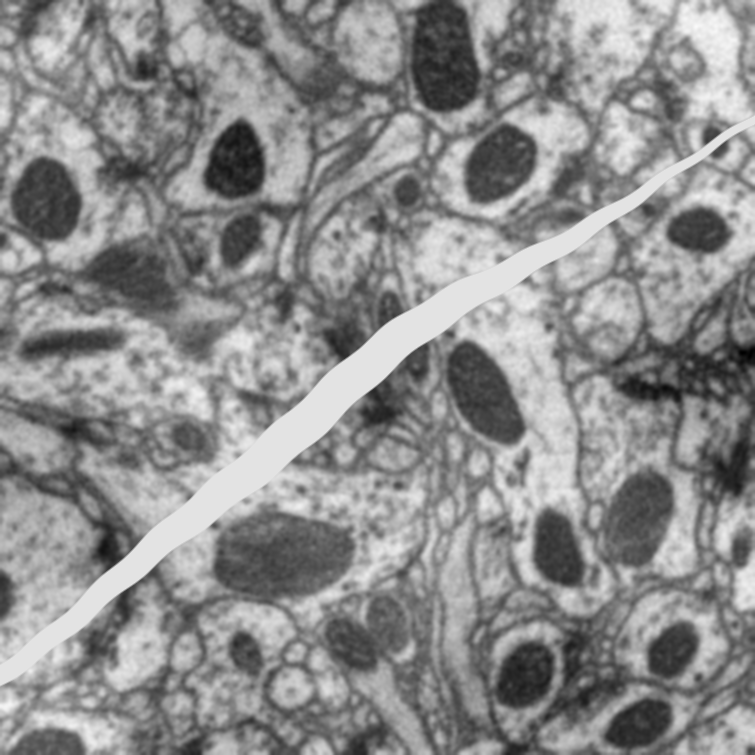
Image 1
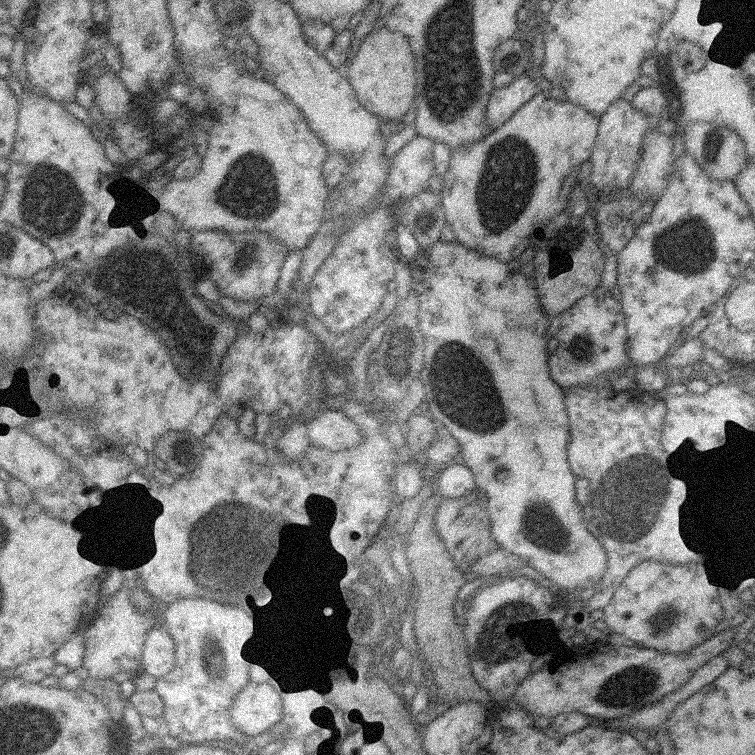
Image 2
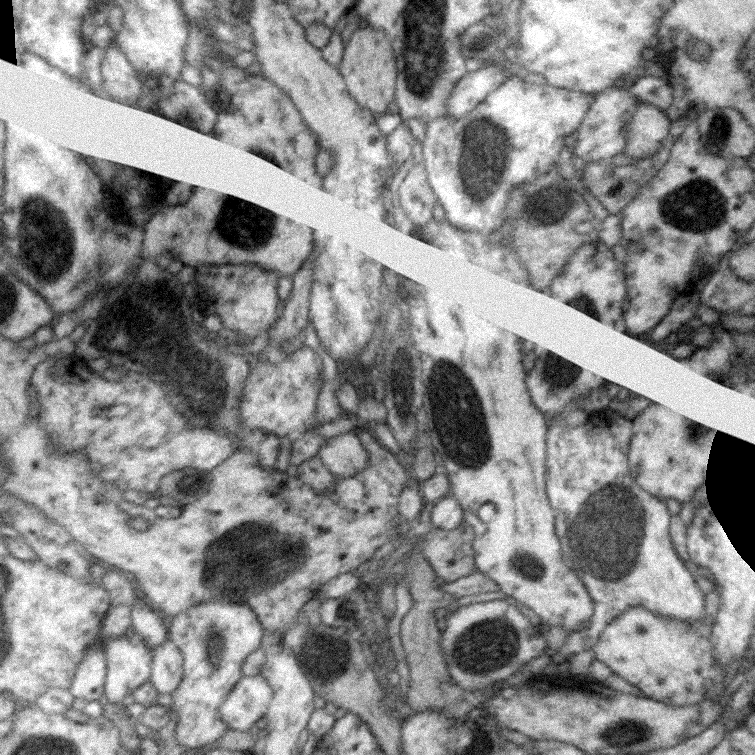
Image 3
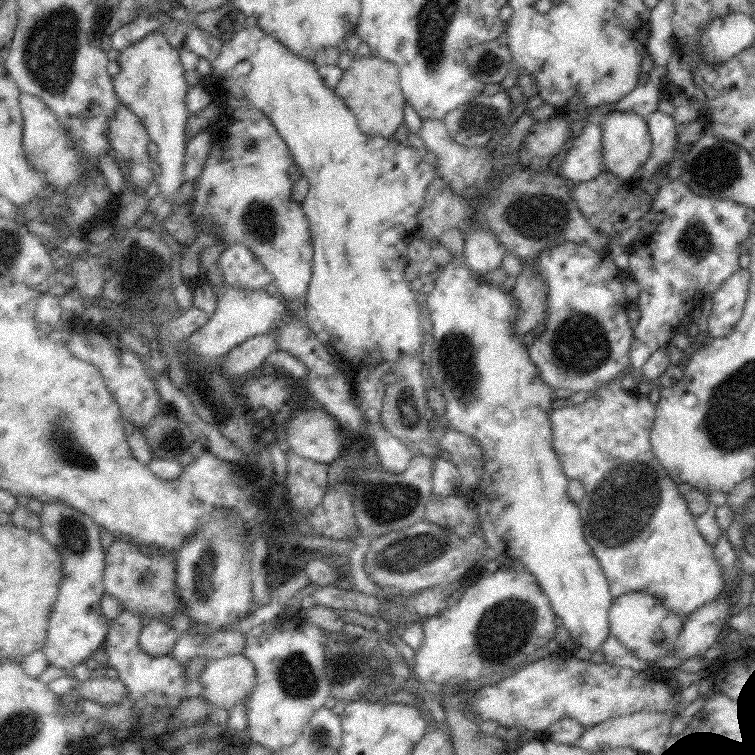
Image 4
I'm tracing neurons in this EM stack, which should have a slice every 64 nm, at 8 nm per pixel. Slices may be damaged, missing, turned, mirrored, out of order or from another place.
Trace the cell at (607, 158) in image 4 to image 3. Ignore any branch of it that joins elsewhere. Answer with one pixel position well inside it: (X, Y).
(650, 128)

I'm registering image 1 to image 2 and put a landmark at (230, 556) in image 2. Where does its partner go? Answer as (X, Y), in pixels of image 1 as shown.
(266, 558)

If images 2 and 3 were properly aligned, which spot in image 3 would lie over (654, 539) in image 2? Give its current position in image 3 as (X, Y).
(640, 580)

